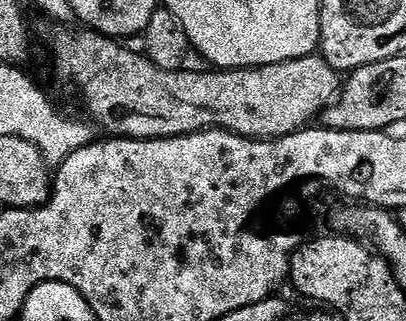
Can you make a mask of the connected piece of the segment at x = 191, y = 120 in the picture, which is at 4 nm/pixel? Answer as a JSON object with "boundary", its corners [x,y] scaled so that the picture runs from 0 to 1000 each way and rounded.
{"boundary":[[[153,93],[143,115],[133,125],[133,187],[143,196],[143,212],[153,221],[153,237],[163,249],[175,249],[177,259],[185,262],[187,271],[202,283],[202,312],[212,321],[212,336],[222,346],[219,371],[229,377],[234,389],[244,386],[251,399],[264,399],[264,414],[278,417],[291,430],[308,430],[315,436],[401,436],[404,430],[414,430],[416,424],[461,424],[463,417],[473,417],[475,411],[505,411],[510,399],[547,399],[557,411],[576,411],[584,424],[608,424],[611,430],[621,430],[623,436],[677,436],[680,430],[690,430],[692,424],[707,424],[709,417],[719,417],[722,411],[739,411],[746,399],[771,389],[776,377],[791,364],[793,352],[803,346],[803,336],[818,315],[833,308],[837,296],[837,231],[835,224],[810,199],[803,184],[791,174],[791,168],[776,168],[768,174],[751,174],[749,181],[729,181],[727,187],[712,187],[709,193],[690,193],[687,199],[663,199],[660,206],[640,206],[638,212],[569,212],[564,218],[505,218],[493,227],[468,227],[456,218],[441,218],[436,224],[426,224],[424,218],[404,218],[394,206],[384,206],[377,193],[369,190],[367,174],[350,168],[330,168],[318,156],[308,153],[308,143],[300,131],[293,131],[288,121],[273,118],[268,112],[254,112],[249,100],[236,100],[229,93],[200,93],[202,100],[163,100],[172,93]]]}

